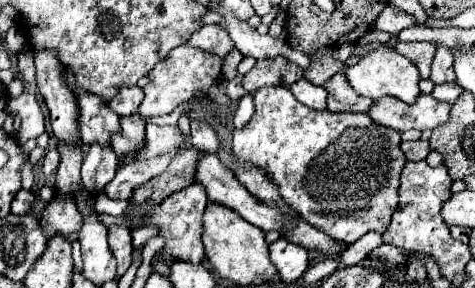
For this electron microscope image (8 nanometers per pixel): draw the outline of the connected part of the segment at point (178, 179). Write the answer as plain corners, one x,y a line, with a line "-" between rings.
186,149
170,167
162,173
150,179
148,183
136,187
130,195
132,205
144,205
144,203
156,203
160,205
168,195
174,191
180,191
194,183
194,161
198,161
200,151

